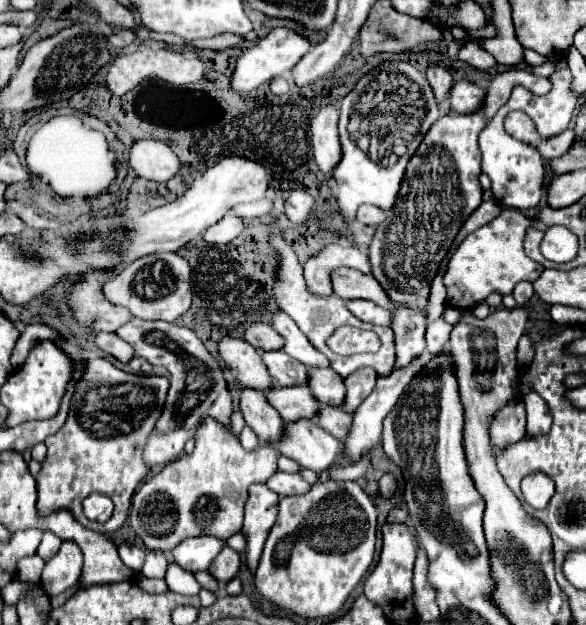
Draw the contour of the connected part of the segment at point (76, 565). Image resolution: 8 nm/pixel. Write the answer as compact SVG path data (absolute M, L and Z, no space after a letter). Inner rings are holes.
M63 541L59 553L47 561L43 575L41 575L41 587L49 597L57 597L71 589L81 575L83 567L83 553L79 553L79 547L71 541Z

